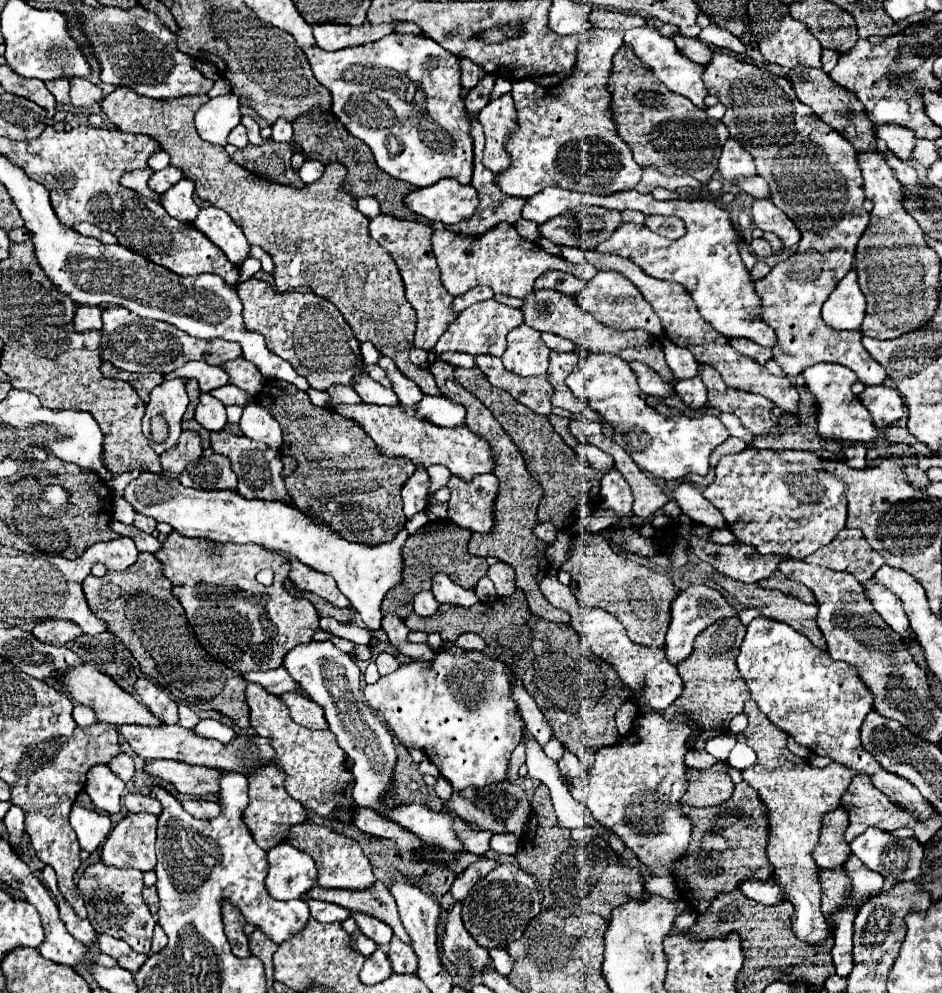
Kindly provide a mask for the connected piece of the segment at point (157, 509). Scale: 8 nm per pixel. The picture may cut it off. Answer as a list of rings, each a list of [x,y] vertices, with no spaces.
[[[152,472],[142,474],[132,484],[128,484],[124,490],[124,498],[132,504],[138,514],[156,518],[158,522],[166,522],[186,538],[258,544],[288,552],[298,560],[304,560],[304,564],[308,564],[310,568],[326,572],[336,580],[338,590],[350,600],[350,606],[362,616],[362,622],[370,630],[380,628],[380,604],[386,592],[402,582],[402,546],[408,538],[406,530],[402,530],[392,542],[370,548],[366,544],[354,544],[336,536],[336,532],[332,532],[328,526],[316,522],[312,516],[292,504],[244,500],[240,494],[230,490],[206,492],[184,488],[178,478]]]

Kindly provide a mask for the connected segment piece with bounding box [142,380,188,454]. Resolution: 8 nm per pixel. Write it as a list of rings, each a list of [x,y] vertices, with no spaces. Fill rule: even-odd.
[[[168,380],[152,390],[150,402],[146,404],[146,416],[142,422],[144,422],[144,434],[146,438],[150,438],[150,446],[154,448],[156,454],[160,452],[162,444],[168,448],[176,446],[182,432],[182,414],[186,412],[186,406],[188,406],[188,396],[182,380]],[[152,416],[164,416],[164,420],[168,422],[168,440],[162,444],[156,444],[150,436]]]

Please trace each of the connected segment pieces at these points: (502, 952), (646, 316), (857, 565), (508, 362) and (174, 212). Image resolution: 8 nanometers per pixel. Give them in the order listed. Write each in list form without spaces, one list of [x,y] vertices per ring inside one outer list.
[[[505,948],[488,949],[492,966],[502,975],[508,976],[512,971],[512,958]]]
[[[612,270],[610,272],[598,272],[594,276],[594,280],[588,282],[582,288],[582,292],[578,294],[578,302],[598,322],[602,322],[602,324],[606,324],[610,328],[624,328],[624,330],[626,328],[642,328],[646,332],[652,332],[652,336],[662,336],[664,334],[660,318],[656,316],[656,312],[652,310],[648,300],[644,300],[640,290],[618,272],[612,272]]]
[[[842,530],[828,546],[810,554],[806,562],[850,572],[858,582],[866,582],[878,570],[878,562],[882,566],[882,556],[870,548],[860,530]]]
[[[521,324],[508,332],[508,348],[502,362],[518,376],[542,376],[548,370],[548,354],[550,350],[544,346],[541,333]]]
[[[182,178],[178,184],[174,184],[168,192],[162,194],[162,206],[172,218],[180,222],[192,222],[200,212],[200,208],[192,200],[192,194],[194,182]]]

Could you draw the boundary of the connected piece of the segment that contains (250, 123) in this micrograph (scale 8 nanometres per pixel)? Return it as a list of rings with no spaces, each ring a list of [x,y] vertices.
[[[242,116],[242,120],[240,120],[240,124],[242,126],[246,126],[246,130],[248,130],[248,140],[250,140],[250,144],[262,144],[264,142],[264,138],[260,136],[260,126],[250,118],[250,116]]]

